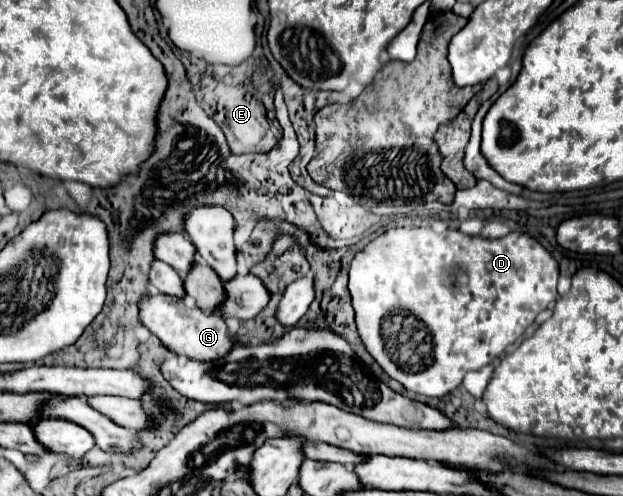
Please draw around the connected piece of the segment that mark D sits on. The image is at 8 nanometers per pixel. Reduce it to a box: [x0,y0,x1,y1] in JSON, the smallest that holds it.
[349,226,559,398]

